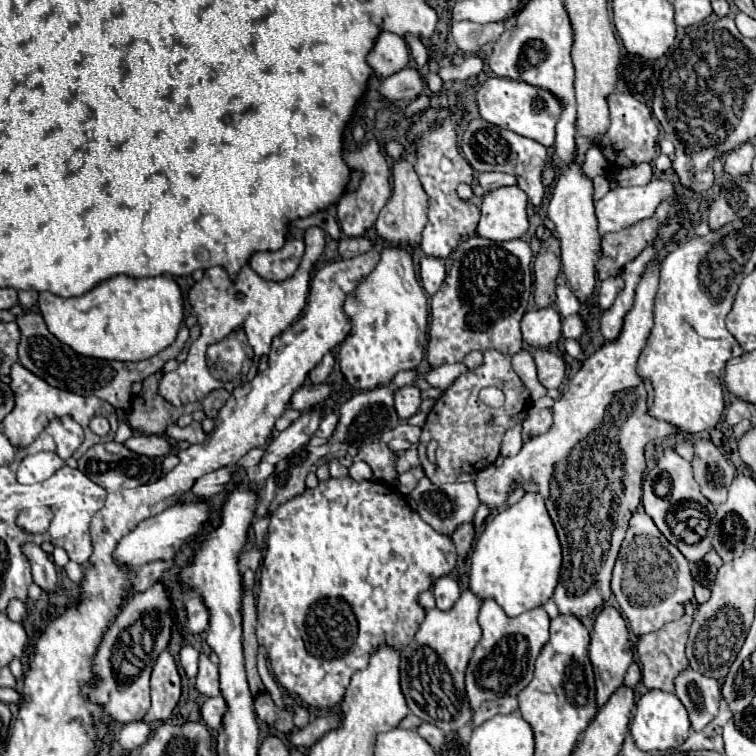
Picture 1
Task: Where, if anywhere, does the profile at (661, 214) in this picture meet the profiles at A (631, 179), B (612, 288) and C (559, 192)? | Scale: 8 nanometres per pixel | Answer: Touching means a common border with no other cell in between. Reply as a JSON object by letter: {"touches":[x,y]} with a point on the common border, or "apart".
{"A":"apart","B":{"touches":[608,277]},"C":{"touches":[597,260]}}

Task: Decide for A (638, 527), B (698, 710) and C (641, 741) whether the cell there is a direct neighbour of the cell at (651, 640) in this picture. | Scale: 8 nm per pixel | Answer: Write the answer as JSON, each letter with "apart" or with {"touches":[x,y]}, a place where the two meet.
{"A":{"touches":[660,627]},"B":{"touches":[676,677]},"C":{"touches":[661,689]}}

